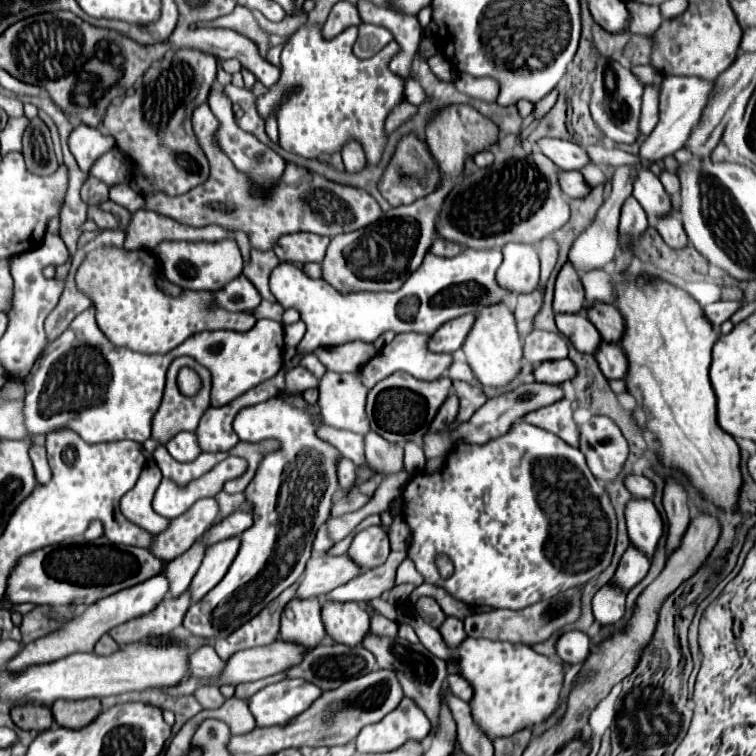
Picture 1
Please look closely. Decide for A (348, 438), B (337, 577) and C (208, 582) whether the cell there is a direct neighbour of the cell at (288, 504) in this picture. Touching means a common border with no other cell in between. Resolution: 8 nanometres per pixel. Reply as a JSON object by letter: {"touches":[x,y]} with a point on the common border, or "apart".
{"A":{"touches":[321,438]},"B":{"touches":[304,569]},"C":{"touches":[225,573]}}

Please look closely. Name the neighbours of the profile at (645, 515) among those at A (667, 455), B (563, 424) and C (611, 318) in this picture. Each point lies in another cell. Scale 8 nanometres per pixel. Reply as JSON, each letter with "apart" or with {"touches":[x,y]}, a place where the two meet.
{"A":"apart","B":"apart","C":"apart"}

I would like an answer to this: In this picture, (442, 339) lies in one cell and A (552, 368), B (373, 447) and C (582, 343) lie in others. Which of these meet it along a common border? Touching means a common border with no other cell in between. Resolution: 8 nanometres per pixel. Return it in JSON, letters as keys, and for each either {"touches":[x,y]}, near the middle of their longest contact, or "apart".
{"A":"apart","B":"apart","C":"apart"}

